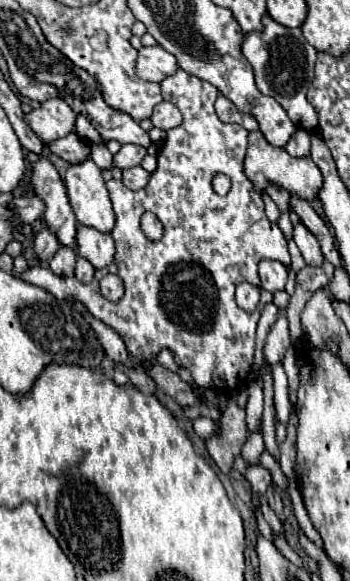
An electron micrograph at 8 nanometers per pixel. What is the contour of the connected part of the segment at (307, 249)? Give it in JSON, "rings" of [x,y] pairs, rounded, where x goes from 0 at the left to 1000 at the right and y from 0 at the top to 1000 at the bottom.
{"rings":[[[846,386],[840,389],[840,413],[846,413],[874,454],[920,458],[926,441],[920,441],[920,430],[914,430],[914,420],[909,420],[903,406],[869,386]]]}

